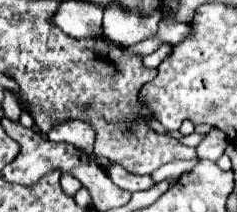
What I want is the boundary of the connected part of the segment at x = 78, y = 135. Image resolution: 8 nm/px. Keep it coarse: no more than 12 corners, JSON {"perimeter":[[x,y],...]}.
{"perimeter":[[82,119],[64,121],[48,131],[50,141],[78,145],[108,167],[108,161],[96,157],[94,129]]}

